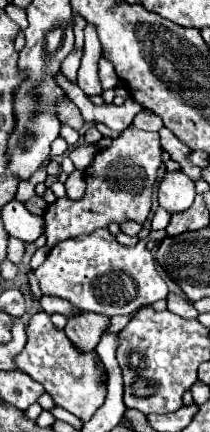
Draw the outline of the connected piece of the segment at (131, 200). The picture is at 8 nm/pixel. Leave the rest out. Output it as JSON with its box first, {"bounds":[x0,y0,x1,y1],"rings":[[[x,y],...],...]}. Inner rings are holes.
{"bounds":[44,125,162,247],"rings":[[[134,125],[124,129],[114,143],[100,151],[92,165],[84,171],[86,179],[86,195],[78,201],[72,203],[68,197],[58,199],[54,205],[50,205],[44,213],[44,235],[48,239],[48,247],[58,245],[64,239],[86,235],[94,229],[108,227],[112,221],[114,223],[124,223],[124,221],[136,221],[144,223],[150,205],[152,205],[152,187],[156,183],[156,171],[162,165],[162,147],[160,147],[160,135],[158,133],[148,133],[140,131]]]}

